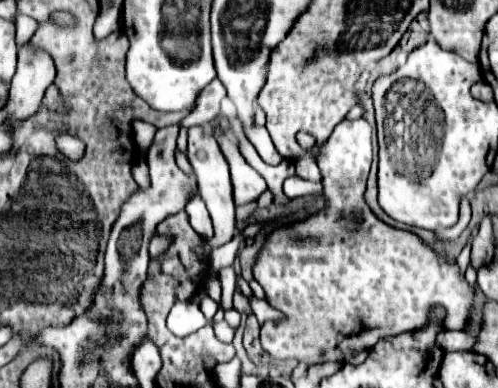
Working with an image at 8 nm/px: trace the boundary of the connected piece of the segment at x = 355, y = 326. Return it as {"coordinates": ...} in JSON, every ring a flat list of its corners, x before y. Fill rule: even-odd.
{"coordinates":[[364,117,354,121,344,119,338,127,334,127,318,157,318,167,324,177,322,195,326,197,326,209,270,233,266,247,254,265,254,279,264,287,268,303,286,315,286,321,266,321,260,331,262,347,274,359,298,359,308,361,310,365,332,359,346,361,352,351,370,349,382,337,426,327,434,307,444,307,446,311,446,315,438,319,444,329,464,329,472,307,472,287,458,273,458,265,450,265,446,259,438,257,414,233,392,229,372,215,364,203,370,165,372,127]]}

